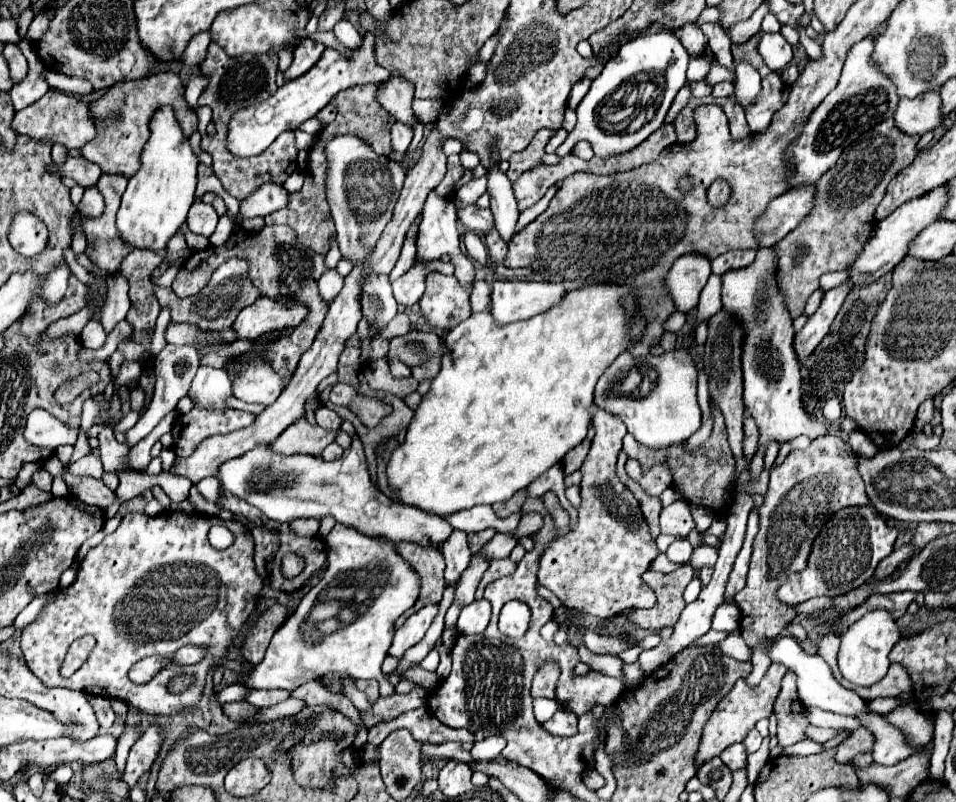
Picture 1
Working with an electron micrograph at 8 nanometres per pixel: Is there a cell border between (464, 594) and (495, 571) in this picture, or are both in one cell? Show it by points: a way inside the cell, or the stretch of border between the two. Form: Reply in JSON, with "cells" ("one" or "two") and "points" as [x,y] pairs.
{"cells":"two","points":[[475,600],[475,594],[478,585],[480,584],[480,581],[482,580],[483,574],[486,572],[486,569],[488,569],[489,567],[489,562]]}

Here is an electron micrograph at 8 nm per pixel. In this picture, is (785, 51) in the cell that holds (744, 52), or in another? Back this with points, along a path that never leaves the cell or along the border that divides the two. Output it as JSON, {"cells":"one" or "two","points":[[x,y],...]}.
{"cells":"two","points":[[753,37],[758,39],[758,53],[760,53],[760,55],[764,59],[764,63],[766,63],[766,65],[773,72]]}

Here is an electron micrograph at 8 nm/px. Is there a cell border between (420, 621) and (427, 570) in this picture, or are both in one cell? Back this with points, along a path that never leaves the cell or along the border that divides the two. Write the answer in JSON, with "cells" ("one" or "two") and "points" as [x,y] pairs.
{"cells":"two","points":[[396,629],[402,627],[402,625],[414,613],[416,613],[418,609],[421,609],[423,606],[426,605],[431,605],[432,603],[439,603]]}

